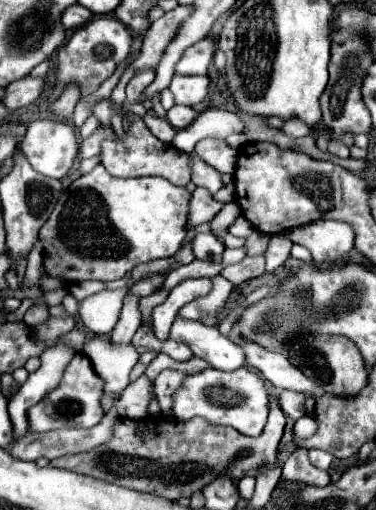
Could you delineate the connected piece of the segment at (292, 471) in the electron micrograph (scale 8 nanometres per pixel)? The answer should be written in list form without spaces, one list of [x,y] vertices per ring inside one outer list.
[[[294,451],[282,469],[280,483],[304,483],[304,485],[314,485],[314,487],[326,487],[330,481],[328,473],[321,469],[316,469],[308,461],[308,451]]]

